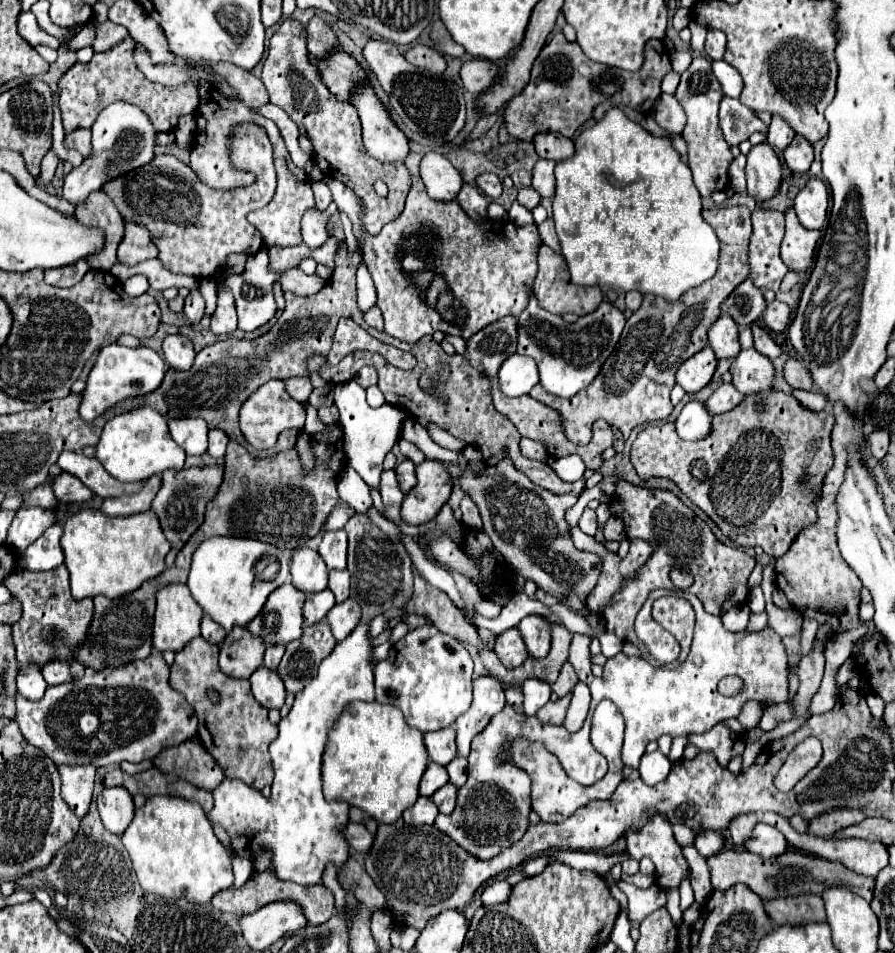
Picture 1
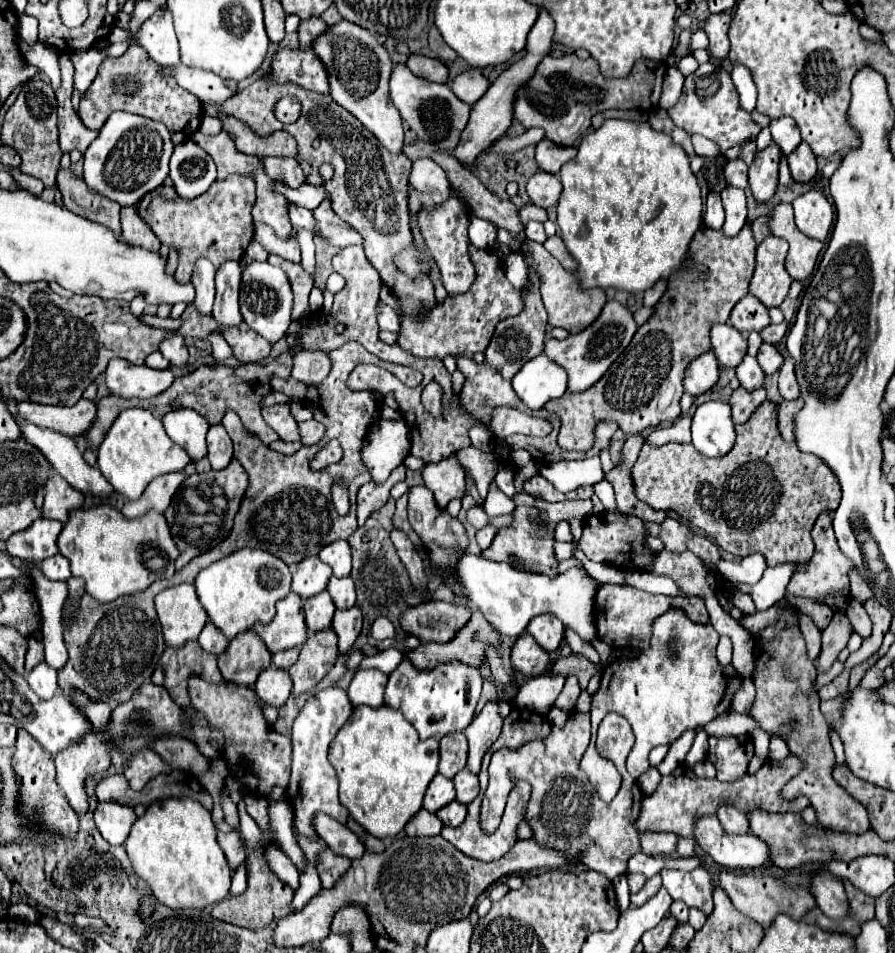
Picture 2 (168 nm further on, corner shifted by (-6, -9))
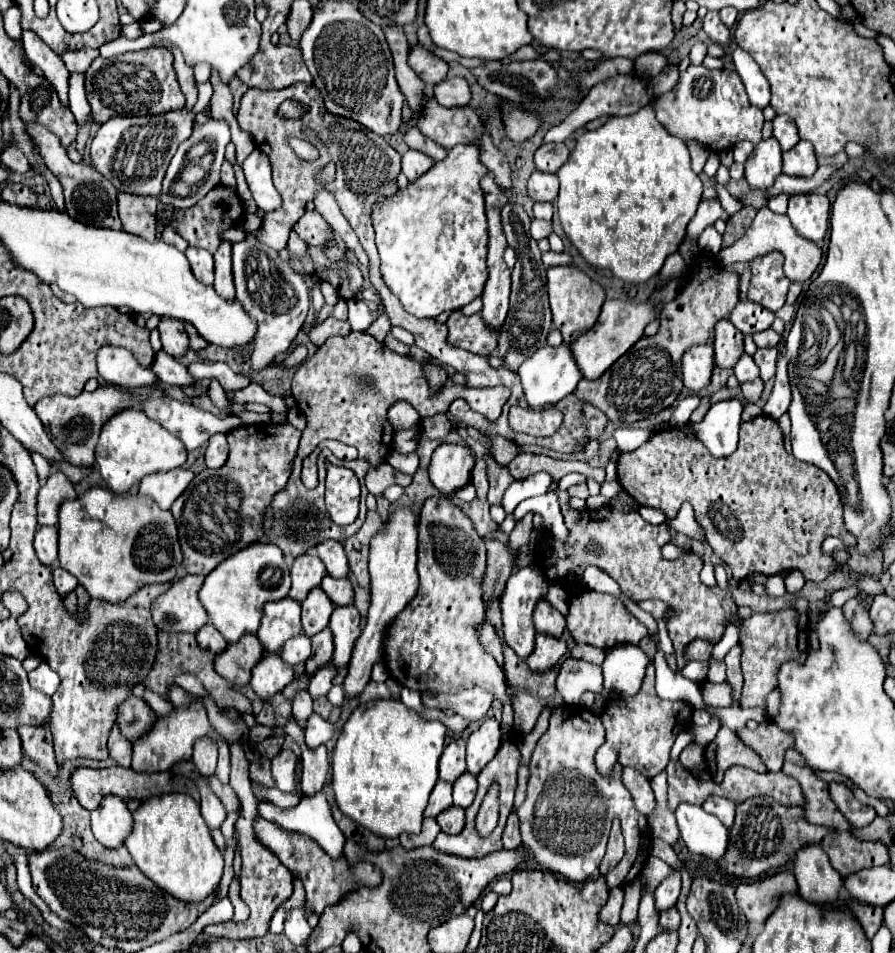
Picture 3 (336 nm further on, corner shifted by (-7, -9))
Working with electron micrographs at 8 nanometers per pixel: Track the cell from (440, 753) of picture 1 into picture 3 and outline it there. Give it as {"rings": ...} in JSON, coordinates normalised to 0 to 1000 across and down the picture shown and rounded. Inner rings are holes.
{"rings":[[[507,774],[492,793],[492,818],[507,821],[512,814],[521,810],[521,774]]]}

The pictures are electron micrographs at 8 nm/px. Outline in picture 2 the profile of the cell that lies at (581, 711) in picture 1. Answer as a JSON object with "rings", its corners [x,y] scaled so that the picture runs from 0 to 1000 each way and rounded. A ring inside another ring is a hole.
{"rings":[[[640,747],[629,764],[618,762],[616,770],[609,776],[598,776],[584,781],[578,787],[560,785],[551,789],[546,802],[546,821],[537,844],[537,865],[542,873],[551,873],[558,867],[565,838],[577,818],[589,818],[596,825],[596,833],[589,846],[589,863],[596,867],[598,881],[604,888],[622,890],[634,898],[649,896],[649,905],[687,921],[698,917],[701,902],[716,892],[714,875],[707,865],[707,837],[714,835],[711,818],[702,812],[699,795],[705,788],[709,774],[706,764],[689,747],[680,747],[667,766],[667,787],[674,795],[683,797],[695,813],[695,823],[689,835],[678,844],[674,842],[654,812],[647,808],[647,797],[657,784],[660,774],[659,748]],[[665,888],[667,892],[656,892]]]}

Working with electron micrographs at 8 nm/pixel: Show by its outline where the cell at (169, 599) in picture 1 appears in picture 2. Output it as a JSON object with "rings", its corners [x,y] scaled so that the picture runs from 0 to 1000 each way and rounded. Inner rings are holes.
{"rings":[[[216,613],[182,619],[173,627],[173,638],[189,680],[202,680],[211,672],[220,672],[231,655],[231,642],[225,638]]]}

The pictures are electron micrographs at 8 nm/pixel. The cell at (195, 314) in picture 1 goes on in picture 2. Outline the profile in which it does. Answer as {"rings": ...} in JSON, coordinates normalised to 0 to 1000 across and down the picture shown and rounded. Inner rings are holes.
{"rings":[[[220,273],[216,283],[216,300],[218,300],[218,315],[216,321],[225,332],[234,332],[240,315],[240,281],[234,277],[234,273]]]}

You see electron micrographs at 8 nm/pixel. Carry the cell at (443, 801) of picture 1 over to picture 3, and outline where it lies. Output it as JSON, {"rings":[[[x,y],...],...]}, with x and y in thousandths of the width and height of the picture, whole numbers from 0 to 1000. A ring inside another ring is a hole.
{"rings":[[[503,846],[501,850],[487,856],[487,863],[492,865],[496,875],[514,875],[518,869],[518,848]]]}

